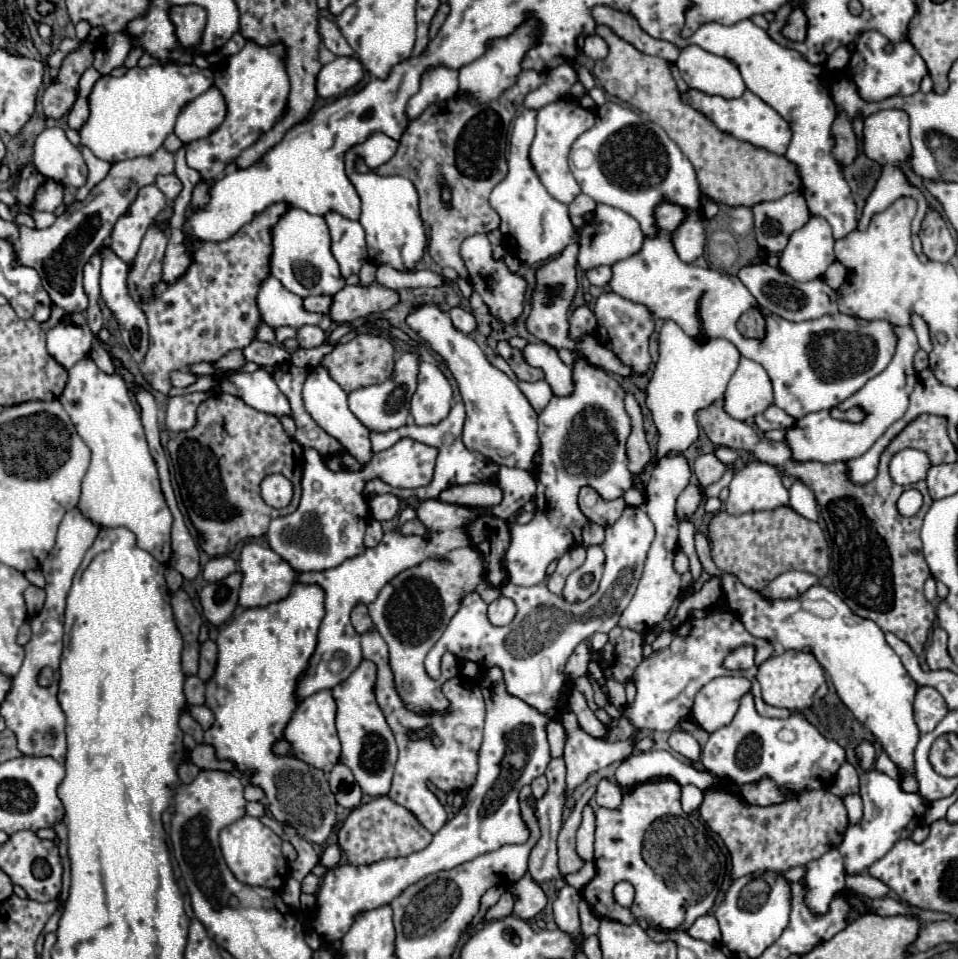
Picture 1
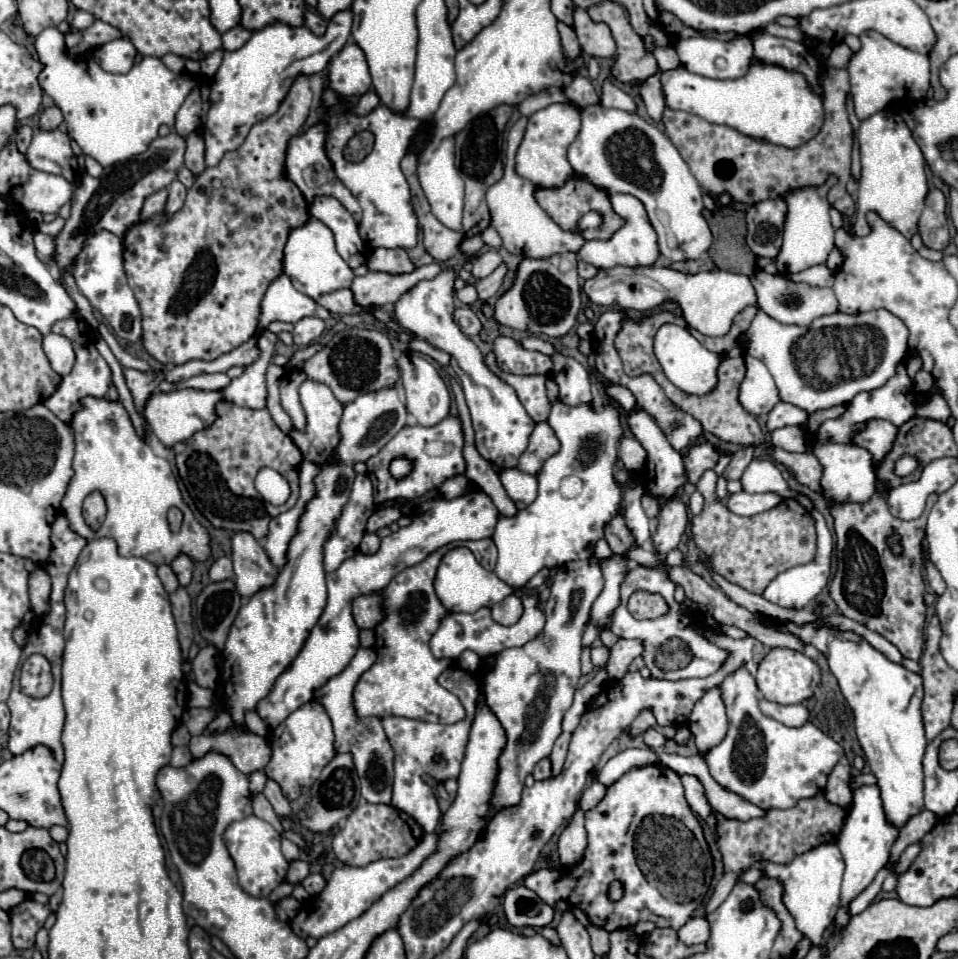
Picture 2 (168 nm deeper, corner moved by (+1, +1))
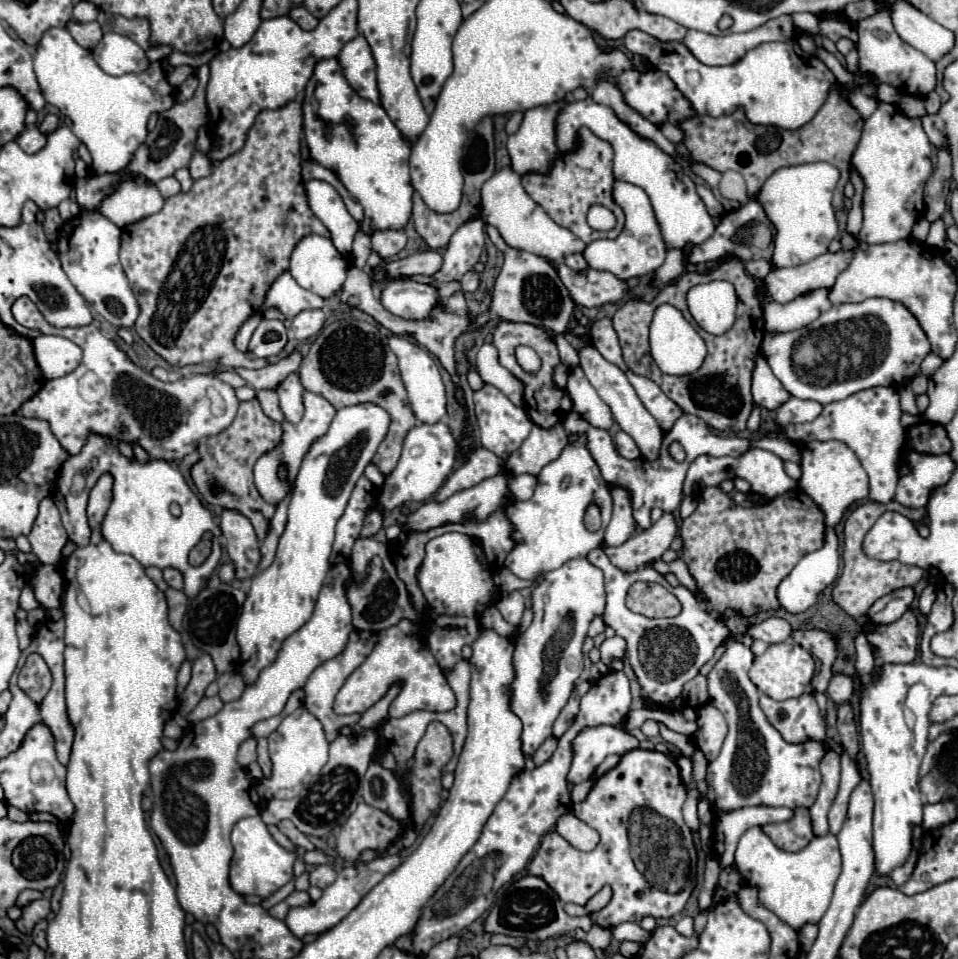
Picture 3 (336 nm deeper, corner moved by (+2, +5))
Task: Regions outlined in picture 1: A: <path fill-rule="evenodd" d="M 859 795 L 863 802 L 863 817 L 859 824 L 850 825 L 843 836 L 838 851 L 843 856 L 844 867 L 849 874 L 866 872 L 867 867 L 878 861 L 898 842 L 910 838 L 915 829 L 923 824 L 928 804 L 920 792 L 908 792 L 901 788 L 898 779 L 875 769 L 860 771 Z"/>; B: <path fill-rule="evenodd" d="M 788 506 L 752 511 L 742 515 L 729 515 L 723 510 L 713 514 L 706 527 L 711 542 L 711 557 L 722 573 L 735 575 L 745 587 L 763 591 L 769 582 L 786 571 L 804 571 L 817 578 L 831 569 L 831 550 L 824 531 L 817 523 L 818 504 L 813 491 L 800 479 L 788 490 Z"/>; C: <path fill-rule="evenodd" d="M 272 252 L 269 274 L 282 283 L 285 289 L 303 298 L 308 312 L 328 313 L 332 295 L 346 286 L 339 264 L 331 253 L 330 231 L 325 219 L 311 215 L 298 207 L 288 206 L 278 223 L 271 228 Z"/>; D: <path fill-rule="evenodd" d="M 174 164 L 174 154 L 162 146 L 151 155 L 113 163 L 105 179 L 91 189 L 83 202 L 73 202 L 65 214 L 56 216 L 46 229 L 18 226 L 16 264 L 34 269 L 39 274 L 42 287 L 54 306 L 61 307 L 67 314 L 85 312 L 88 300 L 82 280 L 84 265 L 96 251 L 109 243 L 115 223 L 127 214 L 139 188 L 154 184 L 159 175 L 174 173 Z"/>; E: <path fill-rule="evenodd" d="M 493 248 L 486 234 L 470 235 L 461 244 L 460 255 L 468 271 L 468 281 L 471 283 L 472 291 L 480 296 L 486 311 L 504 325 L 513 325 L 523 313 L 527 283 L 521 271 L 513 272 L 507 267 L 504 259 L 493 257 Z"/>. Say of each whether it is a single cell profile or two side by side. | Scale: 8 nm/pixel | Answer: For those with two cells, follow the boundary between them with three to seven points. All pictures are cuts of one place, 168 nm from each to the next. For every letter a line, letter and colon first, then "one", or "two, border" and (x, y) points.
A: one
B: two, border (788, 506), (802, 515), (816, 522)
C: two, border (331, 296), (321, 294), (307, 295), (303, 298)
D: one
E: one

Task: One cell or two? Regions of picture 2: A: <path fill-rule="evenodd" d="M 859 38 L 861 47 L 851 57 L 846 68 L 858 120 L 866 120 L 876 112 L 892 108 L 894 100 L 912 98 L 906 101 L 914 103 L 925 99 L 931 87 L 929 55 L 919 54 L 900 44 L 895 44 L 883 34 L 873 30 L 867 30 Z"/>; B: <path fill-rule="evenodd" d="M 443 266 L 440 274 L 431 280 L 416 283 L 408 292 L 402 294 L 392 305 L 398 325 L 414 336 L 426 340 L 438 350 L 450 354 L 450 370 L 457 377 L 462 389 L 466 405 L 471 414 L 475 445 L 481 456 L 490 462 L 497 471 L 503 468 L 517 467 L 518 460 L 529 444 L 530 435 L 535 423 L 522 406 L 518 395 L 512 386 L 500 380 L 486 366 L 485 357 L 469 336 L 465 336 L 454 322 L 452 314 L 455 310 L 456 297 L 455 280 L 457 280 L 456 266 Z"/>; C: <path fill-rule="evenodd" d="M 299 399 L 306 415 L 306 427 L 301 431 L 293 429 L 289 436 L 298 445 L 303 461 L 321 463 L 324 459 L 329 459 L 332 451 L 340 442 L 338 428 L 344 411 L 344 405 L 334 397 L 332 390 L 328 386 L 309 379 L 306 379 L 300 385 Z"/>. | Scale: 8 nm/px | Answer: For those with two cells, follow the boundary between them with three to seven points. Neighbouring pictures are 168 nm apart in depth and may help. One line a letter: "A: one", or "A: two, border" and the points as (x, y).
A: one
B: one
C: one

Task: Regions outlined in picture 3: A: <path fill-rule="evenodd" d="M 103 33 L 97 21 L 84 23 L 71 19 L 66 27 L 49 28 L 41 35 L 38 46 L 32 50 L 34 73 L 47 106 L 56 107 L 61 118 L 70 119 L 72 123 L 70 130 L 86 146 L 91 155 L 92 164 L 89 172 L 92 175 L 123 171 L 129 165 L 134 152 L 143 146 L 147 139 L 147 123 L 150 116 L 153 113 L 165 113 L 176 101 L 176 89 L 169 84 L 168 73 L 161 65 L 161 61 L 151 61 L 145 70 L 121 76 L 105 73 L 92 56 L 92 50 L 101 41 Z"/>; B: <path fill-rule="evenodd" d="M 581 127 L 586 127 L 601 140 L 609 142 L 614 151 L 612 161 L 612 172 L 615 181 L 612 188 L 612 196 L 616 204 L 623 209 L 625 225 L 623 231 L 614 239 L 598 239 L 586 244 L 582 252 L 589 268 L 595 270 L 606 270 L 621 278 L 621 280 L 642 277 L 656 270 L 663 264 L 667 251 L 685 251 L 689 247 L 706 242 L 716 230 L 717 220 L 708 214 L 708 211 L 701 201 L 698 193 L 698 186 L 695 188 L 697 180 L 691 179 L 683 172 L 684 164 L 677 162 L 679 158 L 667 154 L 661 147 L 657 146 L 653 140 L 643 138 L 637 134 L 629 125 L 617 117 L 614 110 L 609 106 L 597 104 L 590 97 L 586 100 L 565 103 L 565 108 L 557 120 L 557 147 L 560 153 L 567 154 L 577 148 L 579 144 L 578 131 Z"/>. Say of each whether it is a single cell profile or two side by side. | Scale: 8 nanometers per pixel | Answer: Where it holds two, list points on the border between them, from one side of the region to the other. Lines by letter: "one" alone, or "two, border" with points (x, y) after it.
A: two, border (66, 27), (66, 31), (81, 46), (91, 51)
B: two, border (616, 181), (628, 181), (638, 185), (646, 193), (667, 250)

